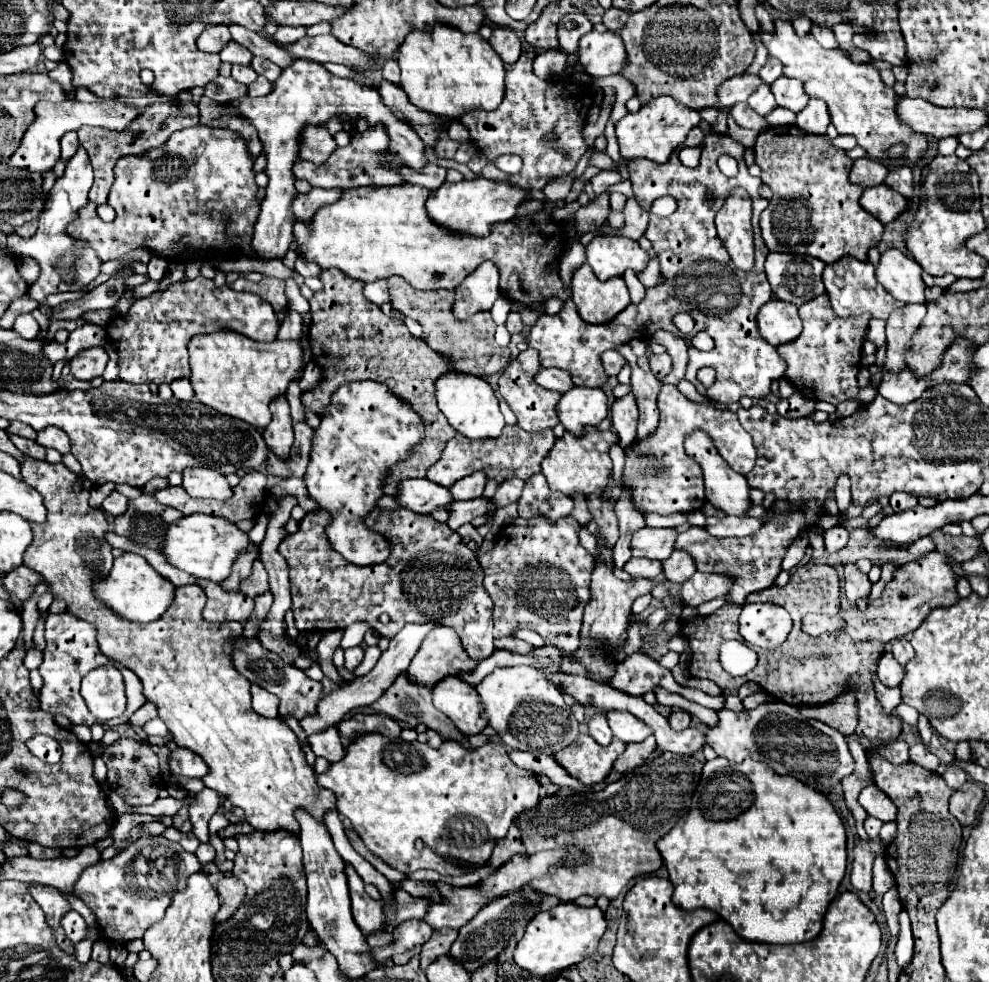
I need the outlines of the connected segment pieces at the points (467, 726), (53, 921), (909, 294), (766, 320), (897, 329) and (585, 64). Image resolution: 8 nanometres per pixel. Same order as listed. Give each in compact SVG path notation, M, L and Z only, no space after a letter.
M446 677L432 691L434 707L440 709L466 735L482 733L488 723L482 717L482 703L472 685L458 677Z
M30 885L28 887L32 899L42 907L44 915L46 915L46 923L48 927L54 931L56 943L62 951L74 955L74 945L70 939L66 939L64 929L62 929L62 917L70 911L70 903L68 899L54 887L46 887L46 885Z
M888 249L882 253L876 267L876 277L898 301L904 303L924 303L924 281L920 277L922 267L898 249Z
M772 299L758 311L758 329L762 339L772 347L794 341L802 333L798 307L786 301Z
M904 305L890 313L890 319L886 321L888 351L886 351L882 373L902 371L902 367L906 367L904 353L910 347L910 339L920 327L924 315L926 315L926 305Z
M590 31L584 37L580 37L578 45L578 63L582 65L584 73L588 73L594 79L610 77L622 71L626 63L626 49L620 39L620 35L606 31Z

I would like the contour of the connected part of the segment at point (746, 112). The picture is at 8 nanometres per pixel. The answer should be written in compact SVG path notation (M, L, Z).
M736 103L732 109L730 109L730 115L734 117L734 121L744 127L744 129L754 129L754 131L764 131L768 127L766 119L758 113L754 113L748 103Z

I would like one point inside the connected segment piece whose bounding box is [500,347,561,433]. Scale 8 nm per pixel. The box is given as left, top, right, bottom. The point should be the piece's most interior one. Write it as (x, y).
(535, 407)

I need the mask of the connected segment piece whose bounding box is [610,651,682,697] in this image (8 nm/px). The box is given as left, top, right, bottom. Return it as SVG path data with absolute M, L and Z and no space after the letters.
M640 651L638 655L630 655L626 663L618 663L616 673L610 681L610 687L638 697L644 695L646 691L652 691L656 685L662 685L664 689L676 693L682 691L682 687L674 681L668 669L664 669L660 663L656 663L654 659Z

